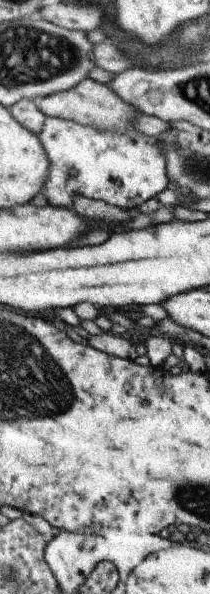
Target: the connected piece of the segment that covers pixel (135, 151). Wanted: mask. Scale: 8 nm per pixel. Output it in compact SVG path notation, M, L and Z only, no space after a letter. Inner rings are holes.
M45 116L42 130L36 136L48 159L47 177L41 193L45 193L50 206L71 210L73 204L68 199L81 195L134 211L167 185L162 154L164 145L158 135L147 136L138 131L125 134L97 131L71 120Z

